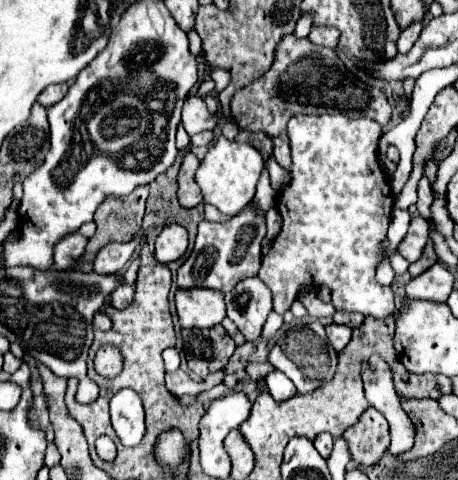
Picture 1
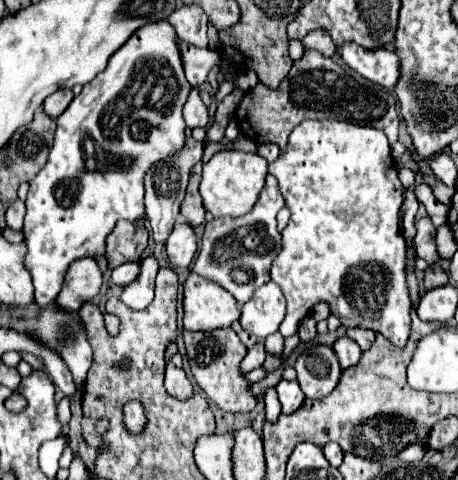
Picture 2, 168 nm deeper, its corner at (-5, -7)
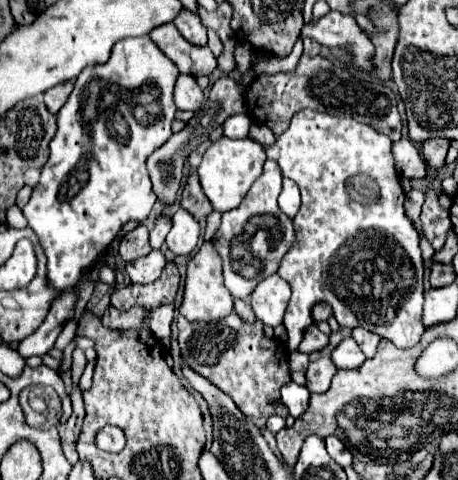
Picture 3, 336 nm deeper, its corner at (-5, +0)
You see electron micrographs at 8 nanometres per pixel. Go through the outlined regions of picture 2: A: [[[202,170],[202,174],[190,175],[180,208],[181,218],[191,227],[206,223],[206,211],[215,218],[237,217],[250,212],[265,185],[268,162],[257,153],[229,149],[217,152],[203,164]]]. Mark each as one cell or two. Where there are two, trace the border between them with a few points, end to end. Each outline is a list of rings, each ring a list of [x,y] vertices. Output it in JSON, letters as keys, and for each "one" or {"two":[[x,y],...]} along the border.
{"A":{"two":[[202,174],[197,191],[206,210]]}}

